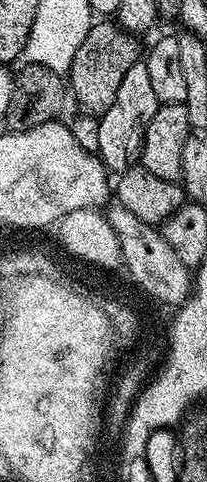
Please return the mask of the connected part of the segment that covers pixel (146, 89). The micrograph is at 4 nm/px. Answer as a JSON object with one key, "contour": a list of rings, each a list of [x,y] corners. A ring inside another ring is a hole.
{"contour":[[[140,60],[125,72],[113,104],[98,119],[99,131],[95,134],[98,157],[111,172],[122,172],[140,161],[143,152],[143,137],[149,128],[149,120],[158,112],[160,103],[153,93],[153,83],[149,80],[149,68],[146,61]]]}

